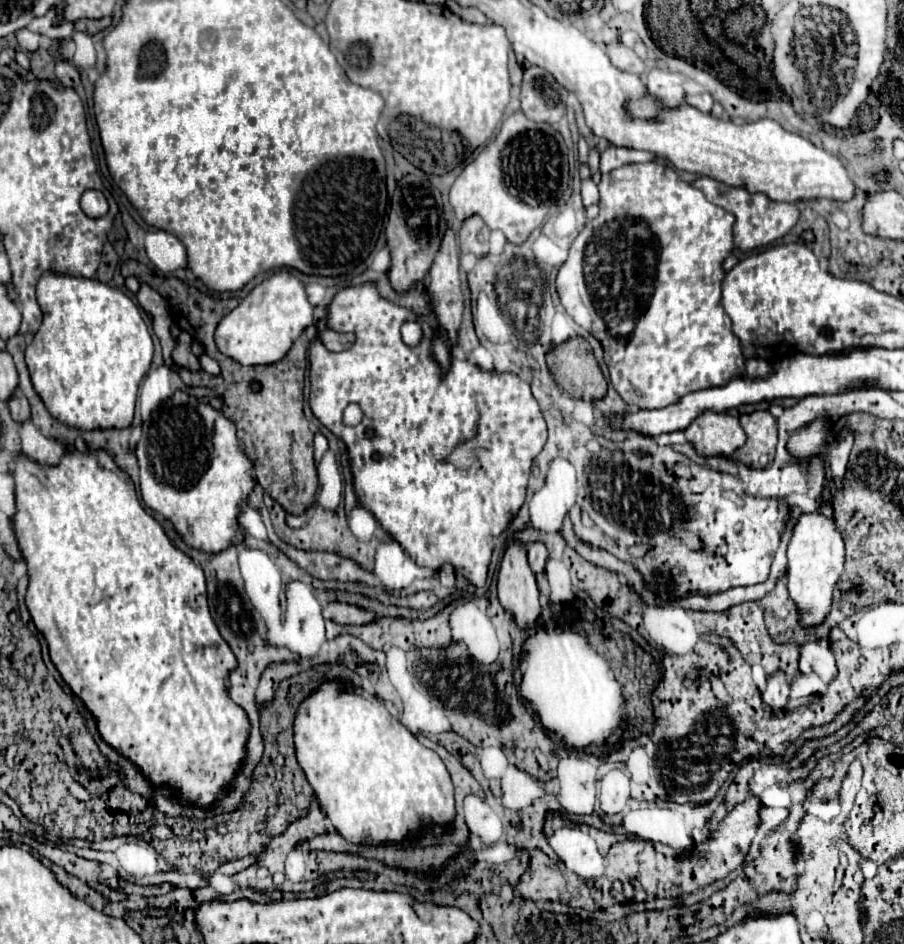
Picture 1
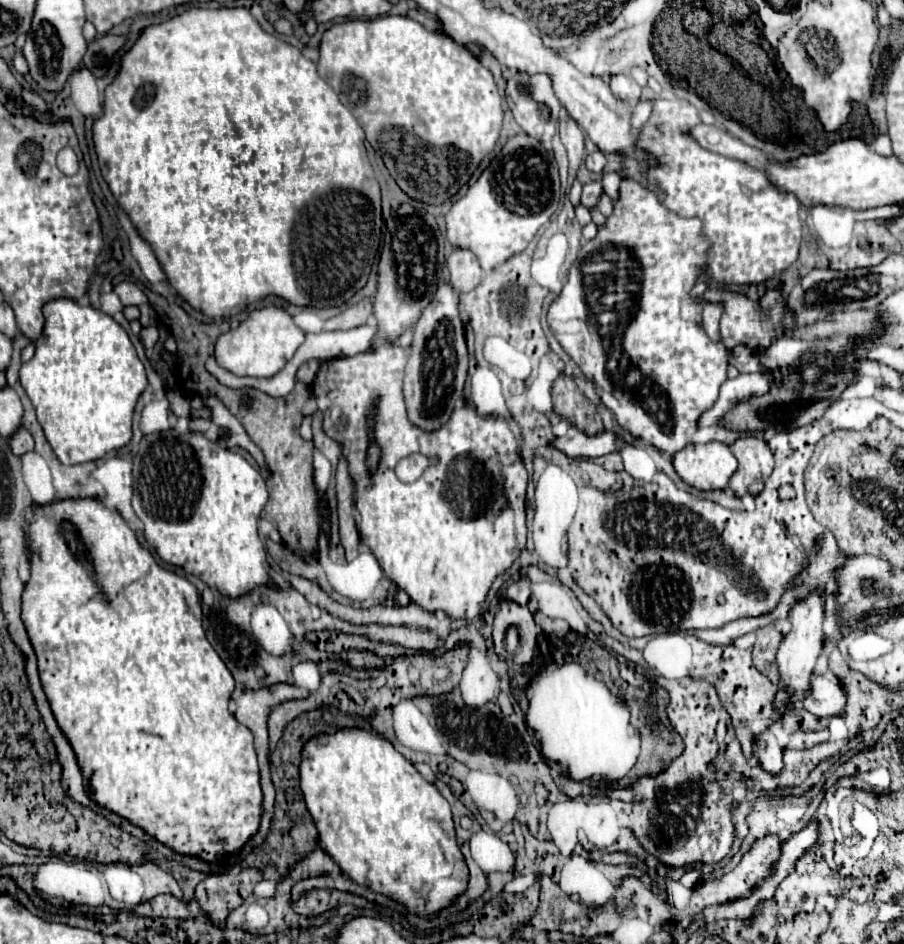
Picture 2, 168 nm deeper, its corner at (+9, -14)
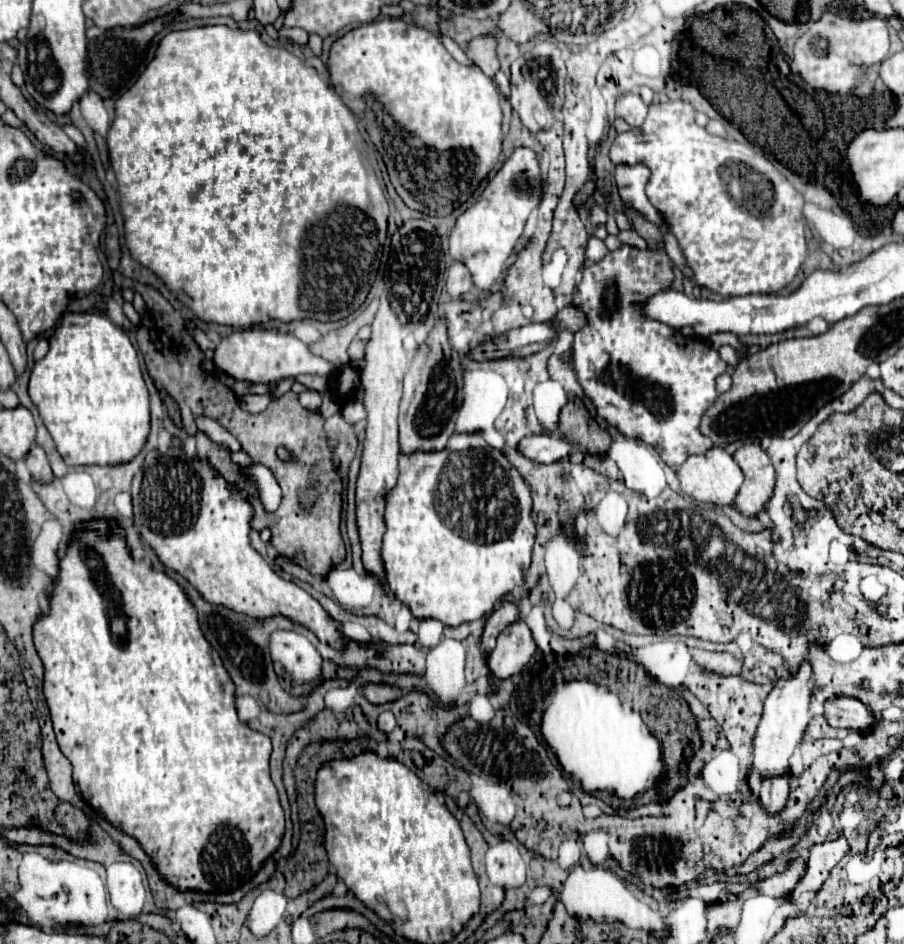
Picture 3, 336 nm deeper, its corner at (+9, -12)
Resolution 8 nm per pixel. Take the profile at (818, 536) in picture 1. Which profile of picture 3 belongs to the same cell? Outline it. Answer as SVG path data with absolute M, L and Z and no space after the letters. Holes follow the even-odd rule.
M804 662L796 676L784 676L774 684L774 690L768 694L764 704L764 714L754 734L754 750L752 750L752 772L756 772L762 780L778 778L788 774L790 756L796 746L802 742L804 730L810 722L810 700L812 700L812 670L810 664Z

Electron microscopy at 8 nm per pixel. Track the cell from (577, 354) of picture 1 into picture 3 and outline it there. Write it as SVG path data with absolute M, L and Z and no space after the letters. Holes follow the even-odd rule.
M570 398L570 402L562 408L560 430L572 444L582 446L592 456L604 456L612 444L610 434L598 428L580 398Z

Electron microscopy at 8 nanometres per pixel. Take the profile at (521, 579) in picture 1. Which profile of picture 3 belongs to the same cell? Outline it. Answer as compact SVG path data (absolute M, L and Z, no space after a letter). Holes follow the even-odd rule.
M514 622L500 634L500 640L494 652L488 656L486 664L492 676L506 680L514 674L520 674L534 652L536 646L530 628L524 622Z

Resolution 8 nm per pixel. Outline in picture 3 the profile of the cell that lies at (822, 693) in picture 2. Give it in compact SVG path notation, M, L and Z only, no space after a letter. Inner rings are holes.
M846 696L828 700L824 704L824 716L830 726L860 730L860 732L868 732L876 724L876 718L870 708L866 708L860 700Z

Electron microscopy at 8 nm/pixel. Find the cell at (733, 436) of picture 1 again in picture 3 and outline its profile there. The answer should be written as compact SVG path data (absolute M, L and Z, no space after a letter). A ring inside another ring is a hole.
M710 448L706 454L700 456L690 456L680 468L678 468L678 480L680 488L686 496L698 500L698 502L708 502L716 506L732 506L734 498L744 482L744 474L740 472L740 466L734 462L734 458L724 450L724 448Z

